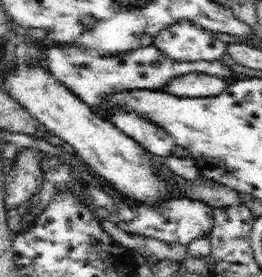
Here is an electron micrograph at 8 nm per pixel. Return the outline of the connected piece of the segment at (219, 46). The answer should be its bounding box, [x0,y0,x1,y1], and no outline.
[154,21,227,62]

